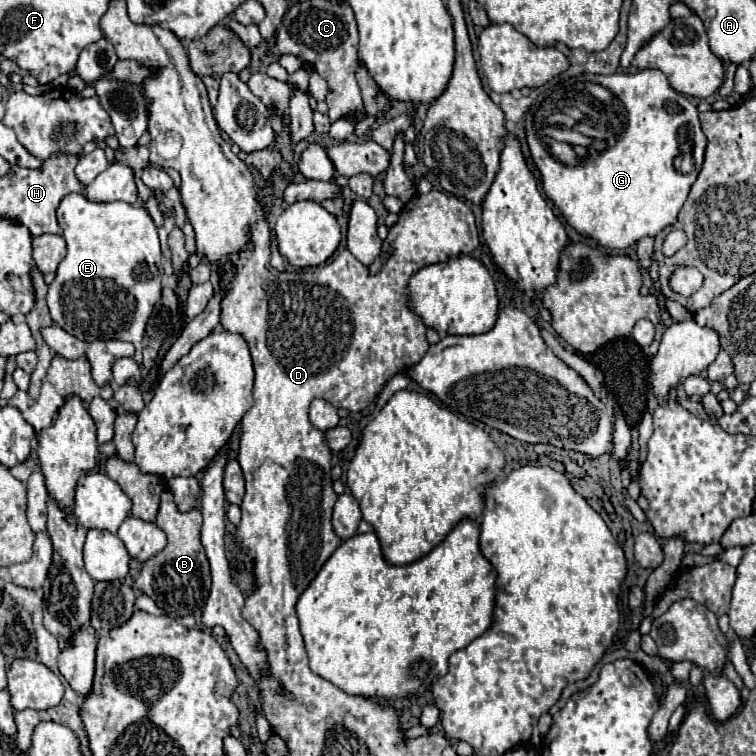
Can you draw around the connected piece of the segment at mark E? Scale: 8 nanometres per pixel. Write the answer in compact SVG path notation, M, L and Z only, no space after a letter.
M69 193L57 207L57 221L63 229L67 255L59 263L55 279L47 291L47 305L53 321L67 333L87 343L97 339L119 339L141 347L145 323L153 305L161 297L161 249L157 227L147 209L123 201L93 203L81 193Z

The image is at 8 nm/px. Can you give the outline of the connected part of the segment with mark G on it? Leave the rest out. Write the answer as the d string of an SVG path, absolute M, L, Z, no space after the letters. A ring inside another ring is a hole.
M643 69L631 75L583 73L547 85L545 91L537 95L525 113L525 133L533 163L541 173L543 191L563 213L565 221L579 235L595 239L601 247L627 249L643 237L655 237L677 221L677 213L701 171L707 145L697 115L699 111L693 101L673 91L667 77L657 69ZM559 143L571 145L577 153L577 163L565 161L565 155L559 153ZM687 153L693 157L695 169L691 173L681 173L675 161Z

